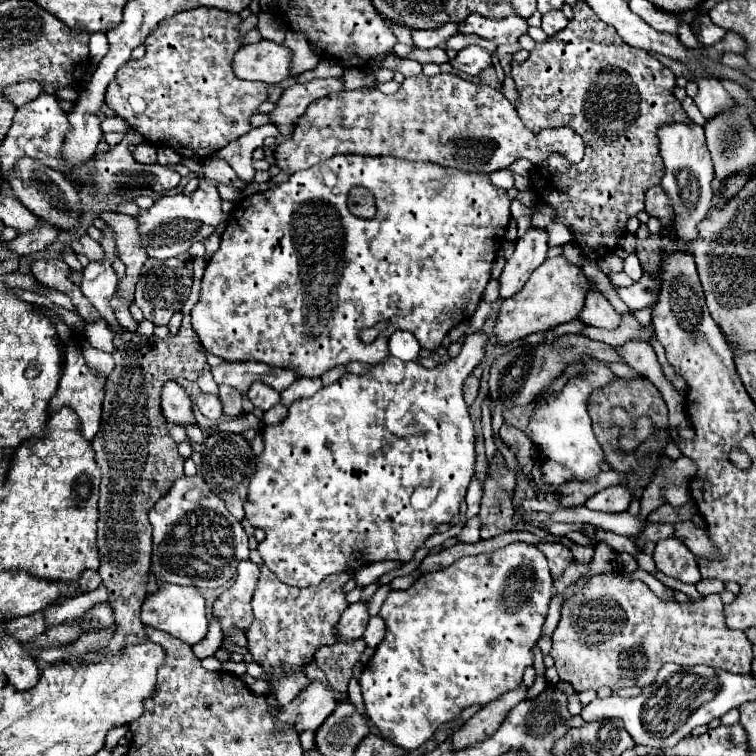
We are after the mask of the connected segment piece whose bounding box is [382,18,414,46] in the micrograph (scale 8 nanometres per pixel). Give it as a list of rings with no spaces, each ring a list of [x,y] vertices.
[[[382,18],[382,20],[392,30],[392,34],[398,38],[398,42],[408,44],[408,46],[414,46],[414,42],[412,42],[412,30],[408,26],[404,26],[400,22],[394,22],[394,20],[388,20],[388,18]]]

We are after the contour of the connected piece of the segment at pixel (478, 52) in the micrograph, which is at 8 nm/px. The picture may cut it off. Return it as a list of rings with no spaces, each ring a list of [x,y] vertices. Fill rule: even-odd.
[[[466,46],[464,50],[460,50],[456,54],[454,60],[450,60],[450,64],[470,76],[478,76],[482,70],[486,70],[488,66],[492,66],[492,54],[480,46]]]

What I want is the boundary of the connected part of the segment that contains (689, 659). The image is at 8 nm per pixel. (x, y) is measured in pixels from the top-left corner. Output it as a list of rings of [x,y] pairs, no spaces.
[[[618,572],[592,576],[584,590],[576,596],[564,600],[560,624],[552,634],[552,650],[550,656],[556,660],[554,668],[558,676],[574,686],[576,692],[582,690],[598,690],[602,686],[610,686],[614,692],[626,686],[644,688],[654,682],[658,670],[666,662],[676,662],[680,666],[696,666],[706,664],[712,668],[730,670],[736,674],[748,674],[752,656],[752,642],[746,638],[742,630],[730,630],[724,622],[724,602],[718,594],[702,596],[702,600],[680,604],[676,600],[660,600],[642,580],[624,578]]]

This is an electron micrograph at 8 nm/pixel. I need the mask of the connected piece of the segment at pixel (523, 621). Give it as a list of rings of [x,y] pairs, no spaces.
[[[514,542],[514,544],[508,544],[496,552],[490,552],[490,554],[476,554],[476,556],[458,558],[454,564],[450,564],[444,570],[422,574],[408,590],[392,590],[388,594],[388,598],[384,600],[382,610],[380,610],[380,616],[386,622],[386,636],[380,642],[378,652],[366,664],[366,668],[358,680],[360,688],[362,688],[362,696],[364,696],[366,714],[372,720],[372,724],[380,730],[382,738],[392,742],[394,746],[404,748],[404,750],[414,750],[420,744],[424,744],[428,738],[432,738],[432,734],[436,732],[436,728],[440,724],[460,716],[460,712],[464,708],[474,706],[474,704],[486,704],[492,698],[498,698],[498,694],[504,694],[506,690],[518,686],[518,682],[522,682],[524,668],[532,666],[532,646],[538,642],[538,638],[542,634],[542,624],[544,624],[544,618],[548,614],[550,598],[552,598],[552,576],[550,576],[548,560],[534,544],[526,544],[526,542]]]

